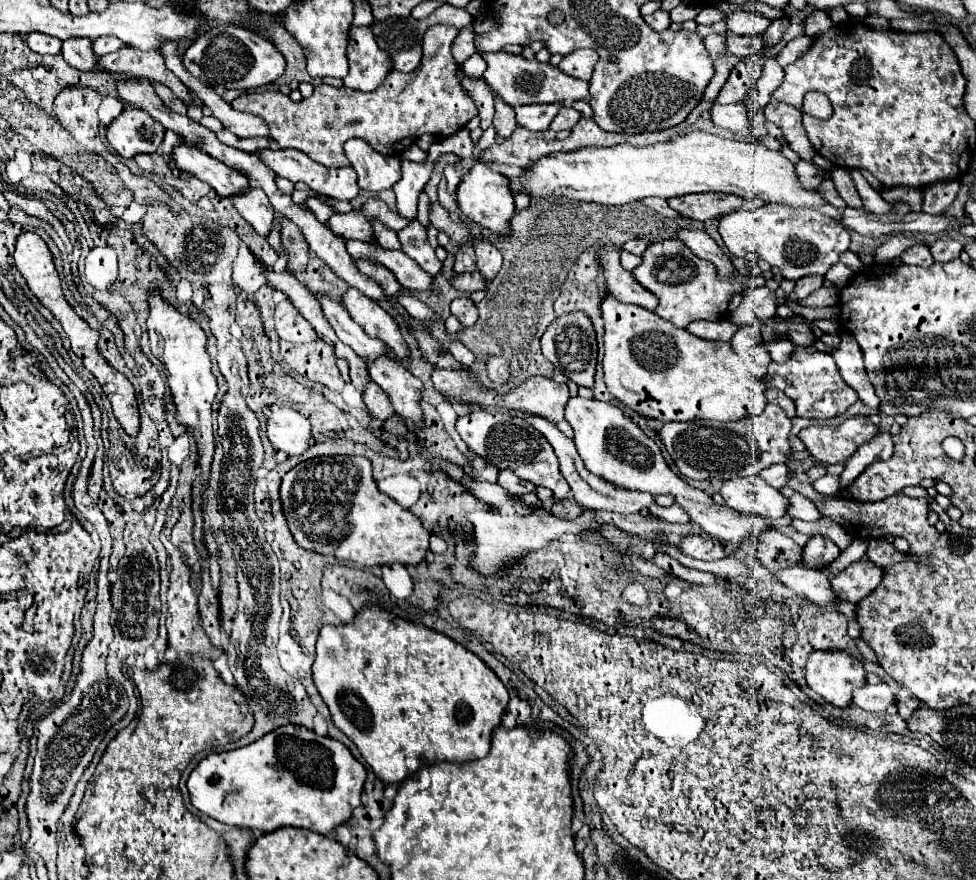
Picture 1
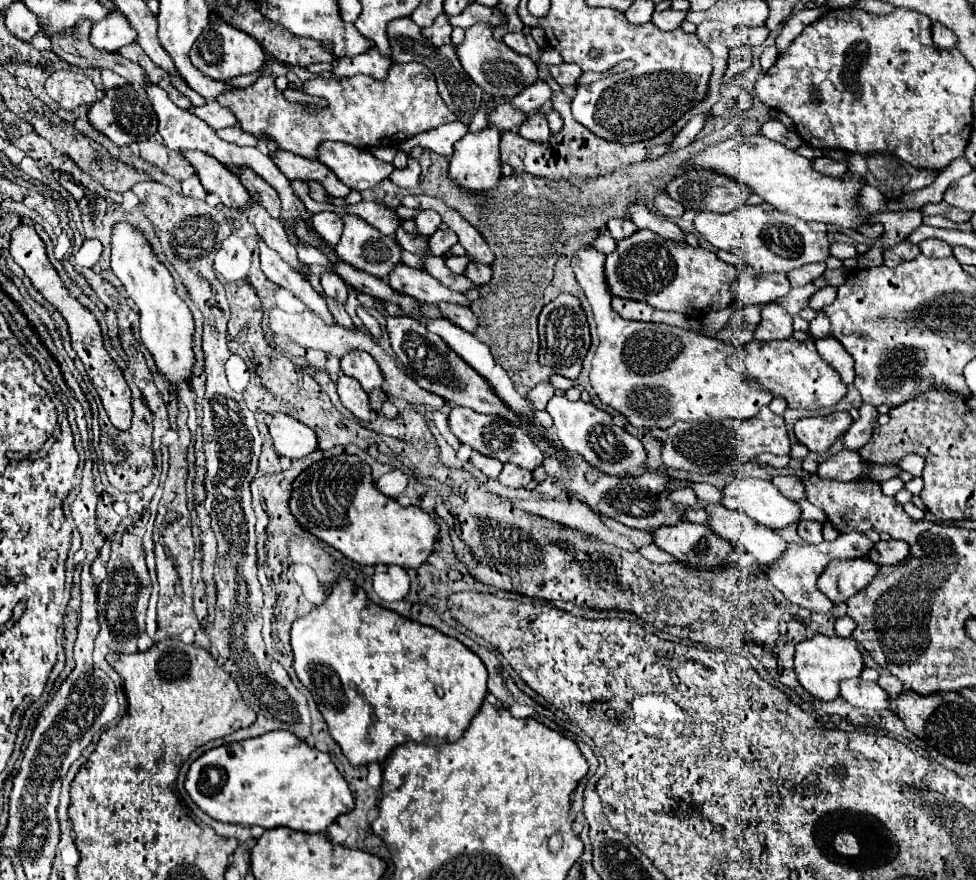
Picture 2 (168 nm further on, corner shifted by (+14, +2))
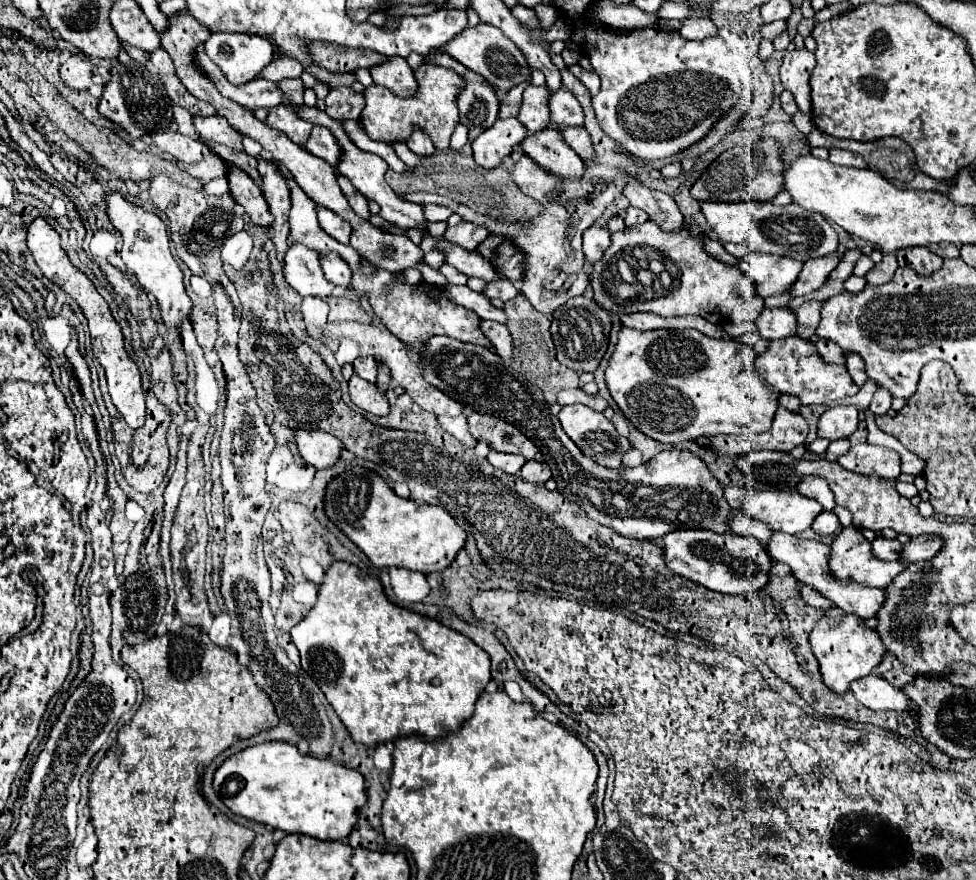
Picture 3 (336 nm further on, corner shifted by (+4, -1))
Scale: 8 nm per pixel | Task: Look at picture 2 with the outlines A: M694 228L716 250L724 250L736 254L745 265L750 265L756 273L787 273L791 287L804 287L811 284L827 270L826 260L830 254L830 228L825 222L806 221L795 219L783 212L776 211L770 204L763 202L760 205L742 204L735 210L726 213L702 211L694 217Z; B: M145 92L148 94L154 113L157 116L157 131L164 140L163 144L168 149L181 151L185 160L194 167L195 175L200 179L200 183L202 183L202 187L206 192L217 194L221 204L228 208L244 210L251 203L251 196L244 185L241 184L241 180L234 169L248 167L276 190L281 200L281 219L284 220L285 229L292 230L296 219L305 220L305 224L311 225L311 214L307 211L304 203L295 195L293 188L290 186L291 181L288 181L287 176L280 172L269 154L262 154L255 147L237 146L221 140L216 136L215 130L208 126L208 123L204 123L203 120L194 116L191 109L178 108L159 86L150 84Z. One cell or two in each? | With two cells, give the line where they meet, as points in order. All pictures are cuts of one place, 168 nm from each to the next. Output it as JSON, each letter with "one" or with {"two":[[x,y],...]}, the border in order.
{"A":{"two":[[824,263],[822,261],[806,263],[791,269],[787,273]]},"B":{"two":[[181,151],[203,151],[234,168]]}}

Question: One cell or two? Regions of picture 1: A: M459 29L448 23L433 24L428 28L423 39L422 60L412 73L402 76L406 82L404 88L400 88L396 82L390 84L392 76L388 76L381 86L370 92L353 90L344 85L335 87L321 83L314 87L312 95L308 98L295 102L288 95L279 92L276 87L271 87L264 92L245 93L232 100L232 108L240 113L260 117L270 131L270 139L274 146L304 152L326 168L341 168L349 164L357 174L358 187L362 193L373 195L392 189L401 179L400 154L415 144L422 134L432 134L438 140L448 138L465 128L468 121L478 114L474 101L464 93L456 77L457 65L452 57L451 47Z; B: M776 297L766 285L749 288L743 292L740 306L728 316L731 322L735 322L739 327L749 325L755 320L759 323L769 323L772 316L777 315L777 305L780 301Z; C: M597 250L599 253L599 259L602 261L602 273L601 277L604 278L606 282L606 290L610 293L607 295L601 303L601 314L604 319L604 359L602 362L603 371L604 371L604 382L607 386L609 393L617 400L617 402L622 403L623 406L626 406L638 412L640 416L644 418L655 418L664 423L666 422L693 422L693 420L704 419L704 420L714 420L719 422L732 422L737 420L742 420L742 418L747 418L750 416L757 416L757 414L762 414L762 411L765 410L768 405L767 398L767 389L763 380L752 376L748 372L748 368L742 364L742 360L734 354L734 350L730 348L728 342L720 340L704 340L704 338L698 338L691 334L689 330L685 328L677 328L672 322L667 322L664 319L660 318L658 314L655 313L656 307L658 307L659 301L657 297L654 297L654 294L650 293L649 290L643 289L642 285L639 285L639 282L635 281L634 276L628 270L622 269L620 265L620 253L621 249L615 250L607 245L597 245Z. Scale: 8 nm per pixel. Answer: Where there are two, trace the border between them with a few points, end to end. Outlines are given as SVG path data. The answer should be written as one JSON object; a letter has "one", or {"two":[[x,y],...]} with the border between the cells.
{"A":{"two":[[399,155],[380,153],[362,139],[349,138],[342,146],[348,163]]},"B":"one","C":{"two":[[610,294],[620,301],[638,305],[654,312]]}}

